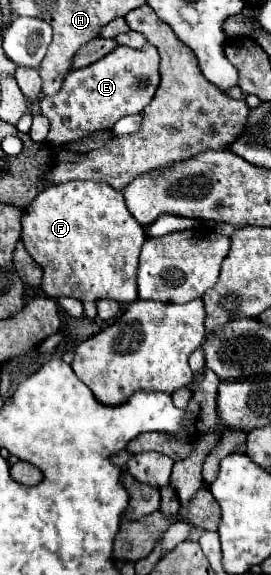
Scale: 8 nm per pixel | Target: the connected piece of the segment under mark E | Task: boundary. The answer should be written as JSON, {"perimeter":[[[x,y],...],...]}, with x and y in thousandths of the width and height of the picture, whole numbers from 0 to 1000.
{"perimeter":[[[443,78],[384,103],[303,120],[266,120],[244,130],[221,162],[207,162],[207,169],[155,169],[148,176],[155,200],[185,210],[177,249],[199,256],[251,252],[347,228],[406,228],[421,214],[465,200],[524,197],[590,144],[583,110],[590,99],[568,78],[539,78],[531,85]]]}

